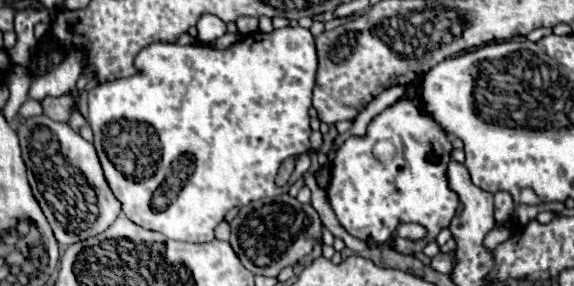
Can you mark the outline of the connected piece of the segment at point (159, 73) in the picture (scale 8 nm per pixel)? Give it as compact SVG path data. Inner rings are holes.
M296 25L296 27L282 27L274 29L270 33L250 33L250 37L244 37L242 41L230 45L228 49L216 49L210 45L178 45L178 43L152 43L144 47L134 67L138 69L136 75L126 79L116 79L110 83L96 85L88 91L88 123L94 131L94 147L98 151L106 181L114 195L122 203L124 215L134 221L136 225L144 229L152 229L158 233L164 233L170 239L176 241L190 241L190 243L206 243L214 239L214 227L224 219L224 215L232 207L244 207L250 201L256 201L260 197L268 195L282 195L288 193L290 185L296 183L310 167L310 117L308 109L312 107L312 89L316 79L316 47L314 37L308 29ZM288 157L296 157L296 167L284 187L276 185L276 173L280 169L280 163Z

